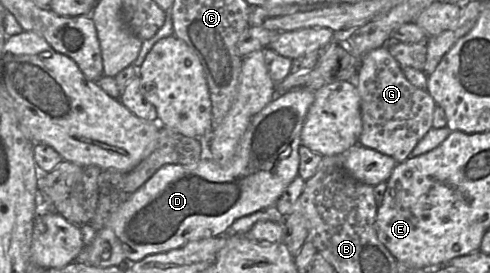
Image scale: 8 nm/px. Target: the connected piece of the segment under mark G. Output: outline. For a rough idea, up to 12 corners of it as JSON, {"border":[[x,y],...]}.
{"border":[[387,45],[355,77],[358,144],[405,161],[436,106]]}

